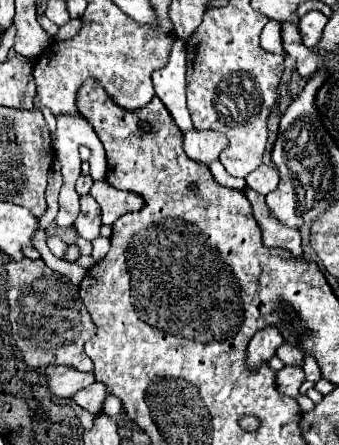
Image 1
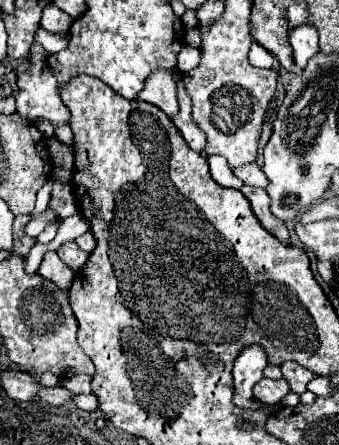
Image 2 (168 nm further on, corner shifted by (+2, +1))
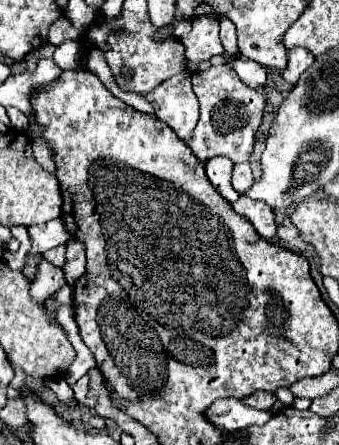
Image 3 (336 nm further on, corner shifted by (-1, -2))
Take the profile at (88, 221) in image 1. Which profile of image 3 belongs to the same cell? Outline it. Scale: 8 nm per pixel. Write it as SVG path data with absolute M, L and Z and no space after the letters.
M71 238L71 242L65 244L65 266L63 266L63 276L69 286L75 286L75 282L84 274L86 270L85 246Z

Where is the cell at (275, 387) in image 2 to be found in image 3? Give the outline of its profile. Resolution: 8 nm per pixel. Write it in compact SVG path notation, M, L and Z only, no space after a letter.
M253 392L251 396L247 396L243 402L245 406L257 408L257 410L269 410L275 404L275 394L265 394L265 392Z

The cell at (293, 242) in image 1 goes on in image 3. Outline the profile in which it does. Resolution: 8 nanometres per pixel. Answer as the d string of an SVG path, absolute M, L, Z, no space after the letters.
M239 196L239 200L233 204L233 210L237 214L241 214L245 220L249 220L259 236L263 236L263 238L275 236L275 232L277 232L275 214L263 200L251 200L251 198Z

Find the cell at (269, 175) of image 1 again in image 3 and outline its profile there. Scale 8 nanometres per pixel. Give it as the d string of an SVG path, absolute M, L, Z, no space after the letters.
M245 162L245 164L235 164L235 166L233 166L231 186L233 186L239 194L253 186L253 174L251 174L251 168L249 168L247 162Z

